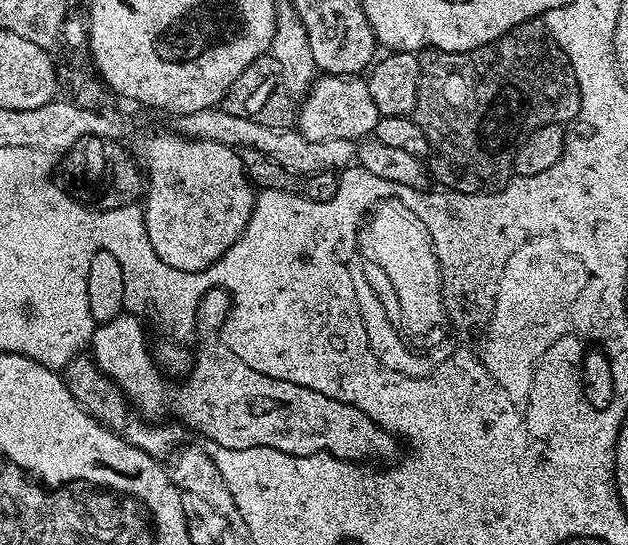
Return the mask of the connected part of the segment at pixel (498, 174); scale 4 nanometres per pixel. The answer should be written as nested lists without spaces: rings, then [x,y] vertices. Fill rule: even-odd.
[[[541,19],[524,21],[515,27],[511,27],[511,31],[507,31],[499,39],[495,39],[478,49],[469,49],[466,53],[452,53],[435,48],[420,50],[419,99],[415,99],[415,111],[412,118],[419,123],[423,135],[427,135],[427,143],[429,144],[427,169],[432,180],[434,177],[441,184],[438,186],[455,193],[496,193],[514,176],[515,155],[519,151],[523,139],[527,139],[527,135],[531,135],[531,131],[535,131],[544,125],[560,125],[577,120],[579,107],[581,106],[579,86],[574,84],[573,73],[570,72],[565,57],[562,57],[562,54],[558,52],[553,41],[550,41],[549,33],[546,33],[543,27],[544,23],[544,20]]]

